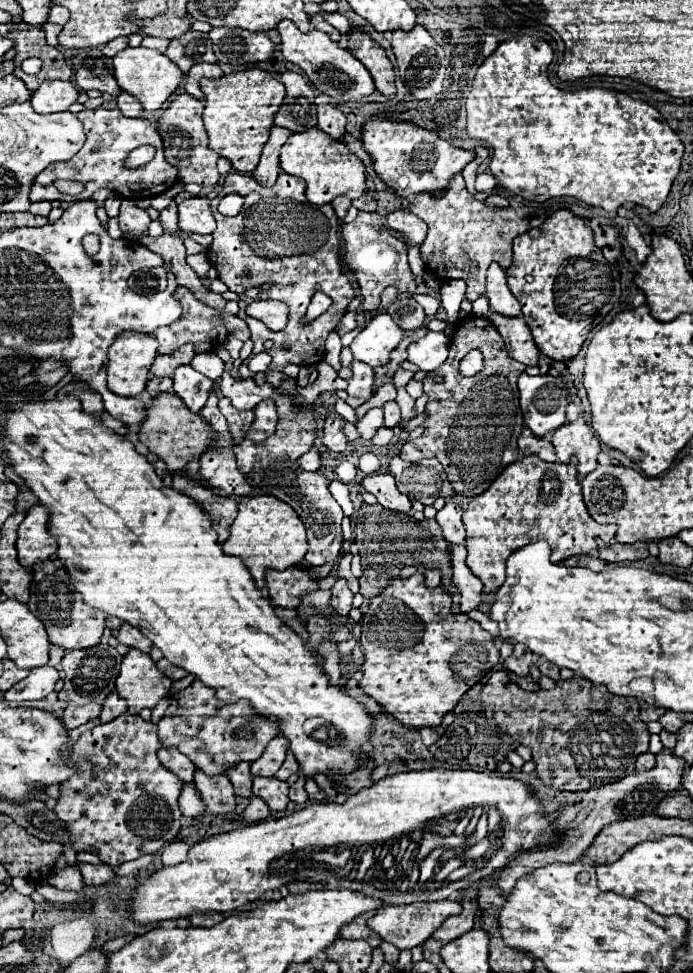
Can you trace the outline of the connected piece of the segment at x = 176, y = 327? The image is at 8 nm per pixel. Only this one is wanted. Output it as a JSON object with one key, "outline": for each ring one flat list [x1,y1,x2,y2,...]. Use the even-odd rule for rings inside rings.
{"outline":[[180,287,180,303,182,303,182,315,174,323,170,323,166,327,158,327,158,329,152,331,152,335,160,341,158,353,160,355,170,355,170,353,174,353,178,347,182,347,186,343,192,343,196,353,220,349,224,345,226,337,228,337,228,331,226,331,226,327,224,327,224,323,222,323,222,319,218,315,218,311,204,305,204,303,200,303,186,287]]}

